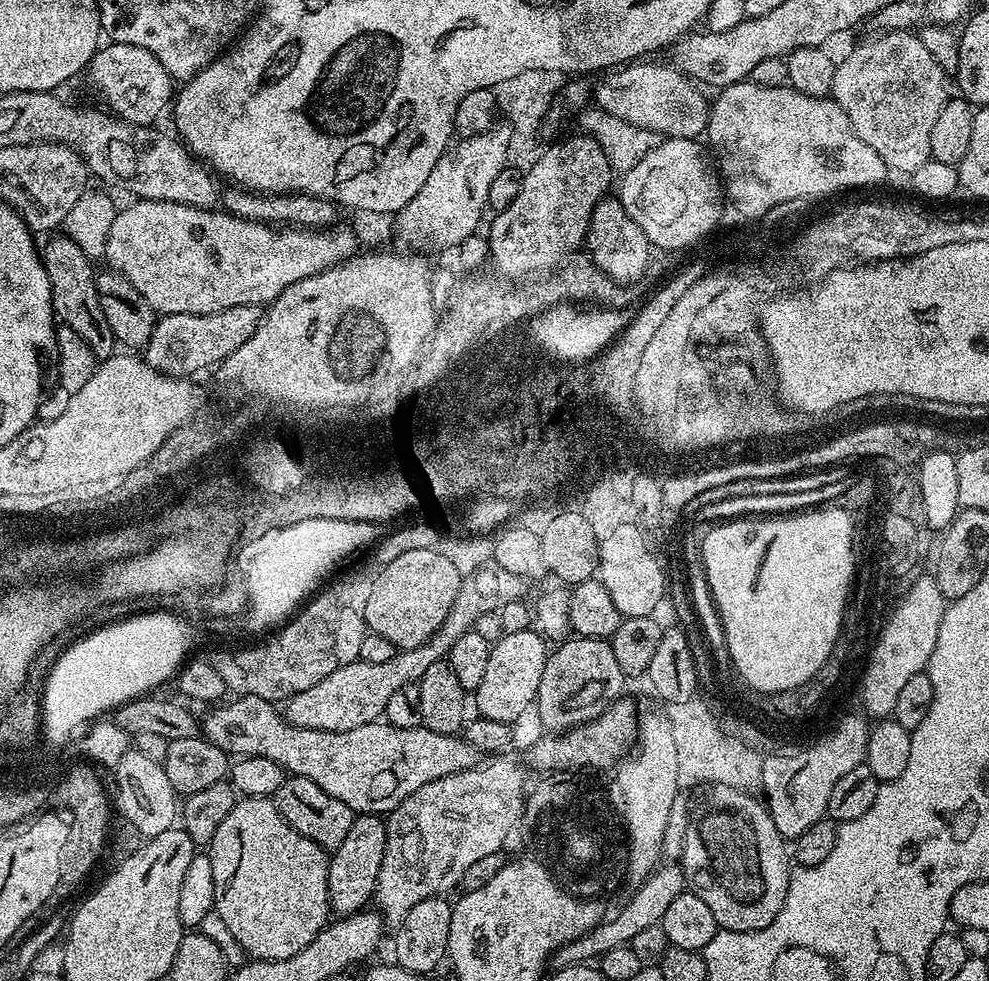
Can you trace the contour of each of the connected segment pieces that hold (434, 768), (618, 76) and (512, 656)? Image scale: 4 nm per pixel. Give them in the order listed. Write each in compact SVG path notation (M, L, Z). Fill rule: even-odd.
M237 696L213 707L202 720L202 735L214 746L218 746L229 757L261 756L278 762L285 773L310 778L318 782L326 794L346 802L354 814L387 814L393 812L407 796L414 794L426 782L434 782L462 770L470 770L481 763L482 756L464 740L463 735L447 736L434 734L425 728L399 728L387 722L377 722L366 726L354 726L354 730L331 732L330 730L310 730L289 724L283 715L276 713L277 705L266 698Z
M633 62L609 71L597 88L595 85L595 107L605 116L623 120L635 128L647 128L664 138L703 137L708 130L710 111L709 97L708 100L704 97L705 89L675 66L644 63L648 62Z
M535 629L507 632L492 644L490 659L486 662L485 675L474 690L476 712L490 721L515 723L535 703L545 662L548 644Z

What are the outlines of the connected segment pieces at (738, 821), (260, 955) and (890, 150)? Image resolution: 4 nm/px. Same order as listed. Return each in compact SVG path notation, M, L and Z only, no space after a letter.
M712 784L708 789L704 796L704 813L691 821L683 852L678 856L687 887L698 894L706 906L710 906L720 928L728 928L732 932L762 930L776 920L788 893L790 852L784 849L786 841L774 826L767 807L753 793L720 784Z
M253 796L237 799L234 810L226 814L222 826L218 826L218 834L214 834L210 855L214 866L214 911L251 959L290 958L290 954L306 950L306 946L310 946L310 942L314 942L317 934L329 923L329 853L290 827L286 818L278 814L271 799Z
M911 31L885 32L876 34L873 40L864 40L848 57L836 65L834 82L830 93L831 99L836 101L842 110L846 110L846 118L850 118L850 126L882 158L885 169L910 174L922 166L922 162L932 159L930 154L930 130L938 119L938 110L942 110L950 92L944 85L946 73L938 62L922 46L919 35Z

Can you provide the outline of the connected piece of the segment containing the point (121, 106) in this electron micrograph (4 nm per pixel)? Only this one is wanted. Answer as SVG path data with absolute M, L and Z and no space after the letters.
M105 43L92 55L86 69L87 76L96 87L97 94L108 103L107 111L131 124L155 125L164 107L167 104L169 107L174 100L172 76L166 74L166 66L162 66L162 62L158 62L150 50L142 50L142 46Z

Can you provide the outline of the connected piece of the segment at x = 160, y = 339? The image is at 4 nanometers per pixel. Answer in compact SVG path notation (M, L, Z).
M257 304L232 306L213 314L166 314L159 317L150 342L144 349L144 359L152 368L168 376L188 378L213 364L221 363L254 334L260 324L263 309Z

